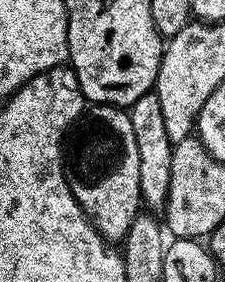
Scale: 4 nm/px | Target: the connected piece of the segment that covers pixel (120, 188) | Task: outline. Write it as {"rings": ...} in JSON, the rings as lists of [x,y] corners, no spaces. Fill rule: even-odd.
{"rings":[[[97,105],[97,113],[99,113],[99,118],[107,118],[107,122],[111,122],[111,126],[115,126],[115,130],[119,130],[119,138],[123,138],[123,162],[119,162],[119,170],[115,170],[115,174],[103,178],[103,182],[99,182],[99,186],[95,186],[91,190],[79,190],[79,195],[75,199],[79,201],[79,206],[104,239],[108,243],[119,244],[123,242],[129,232],[135,215],[141,210],[139,195],[141,160],[138,156],[137,139],[133,134],[133,125],[130,124],[128,111],[118,106]]]}

